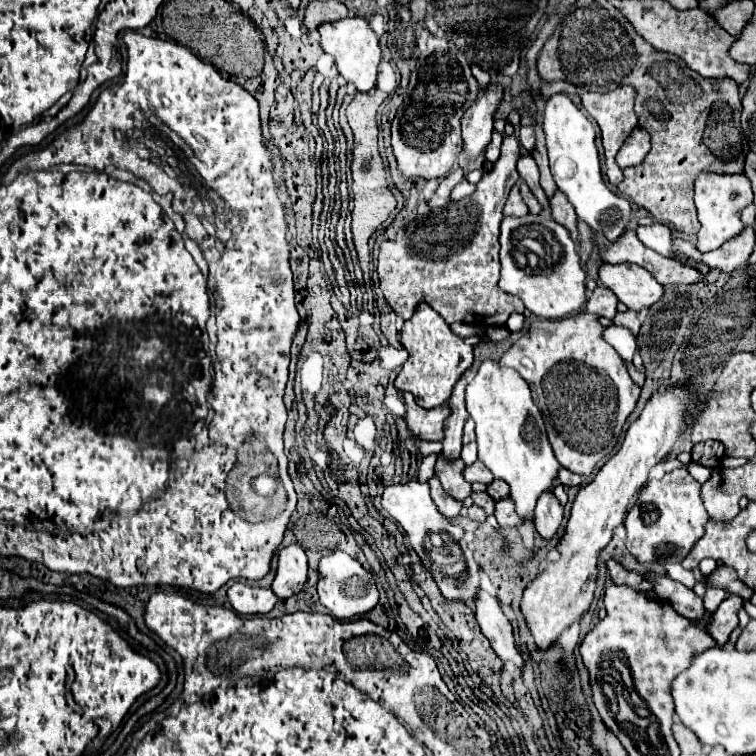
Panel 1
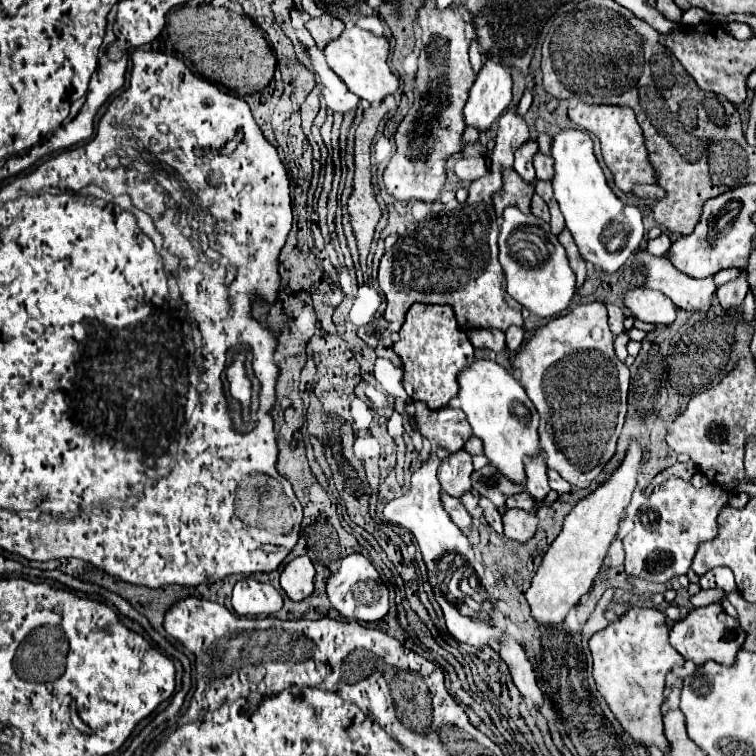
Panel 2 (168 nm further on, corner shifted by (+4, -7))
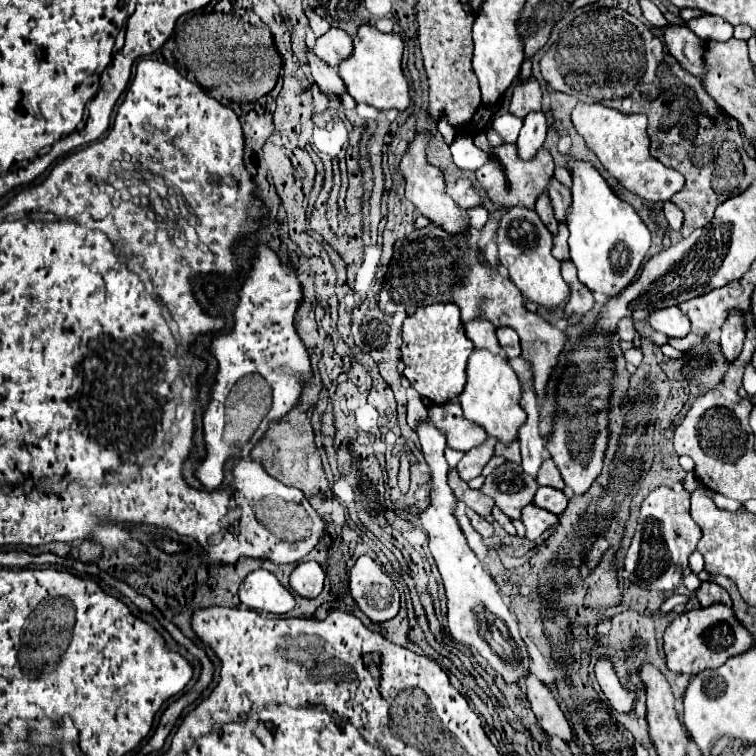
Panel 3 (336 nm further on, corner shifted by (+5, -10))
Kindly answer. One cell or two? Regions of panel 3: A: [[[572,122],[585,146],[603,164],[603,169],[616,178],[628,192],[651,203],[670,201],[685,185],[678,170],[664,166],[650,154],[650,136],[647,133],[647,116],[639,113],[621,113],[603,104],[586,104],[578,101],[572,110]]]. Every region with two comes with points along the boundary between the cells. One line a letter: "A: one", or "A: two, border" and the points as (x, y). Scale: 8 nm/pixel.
A: one

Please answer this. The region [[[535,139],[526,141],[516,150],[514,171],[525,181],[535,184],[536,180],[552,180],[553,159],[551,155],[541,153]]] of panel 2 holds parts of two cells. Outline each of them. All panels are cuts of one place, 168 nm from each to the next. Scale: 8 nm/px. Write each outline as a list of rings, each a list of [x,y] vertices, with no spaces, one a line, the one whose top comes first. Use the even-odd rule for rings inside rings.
[[[535,139],[526,141],[516,150],[515,161],[513,164],[514,171],[525,181],[525,183],[535,184],[537,177],[533,166],[534,154],[539,150]]]
[[[537,151],[533,157],[533,166],[537,180],[552,180],[553,177],[553,159],[551,155],[545,155]]]

